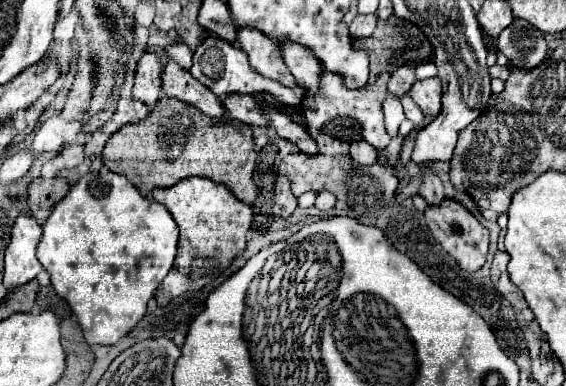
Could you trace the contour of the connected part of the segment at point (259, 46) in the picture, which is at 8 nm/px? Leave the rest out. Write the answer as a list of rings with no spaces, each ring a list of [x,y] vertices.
[[[237,27],[237,43],[249,55],[251,67],[285,87],[295,87],[297,79],[285,67],[279,45],[253,27]]]

